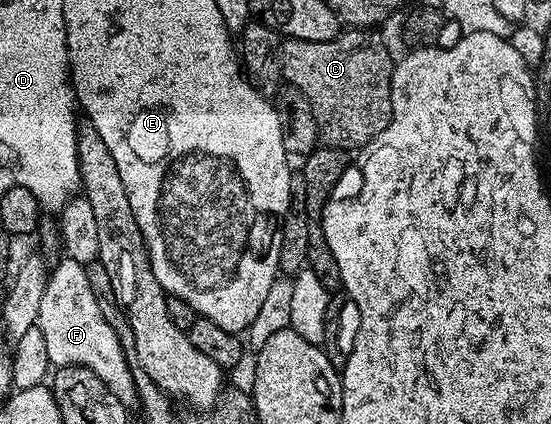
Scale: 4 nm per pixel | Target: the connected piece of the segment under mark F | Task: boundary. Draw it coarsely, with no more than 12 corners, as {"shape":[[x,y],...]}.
{"shape":[[85,265],[49,270],[37,329],[51,366],[88,367],[138,404],[123,338]]}

